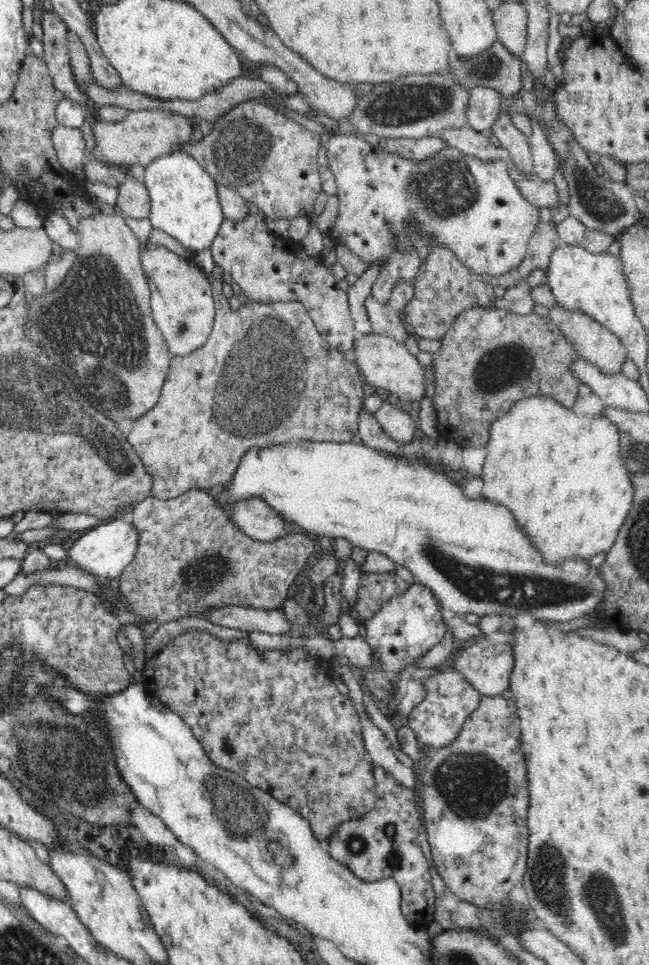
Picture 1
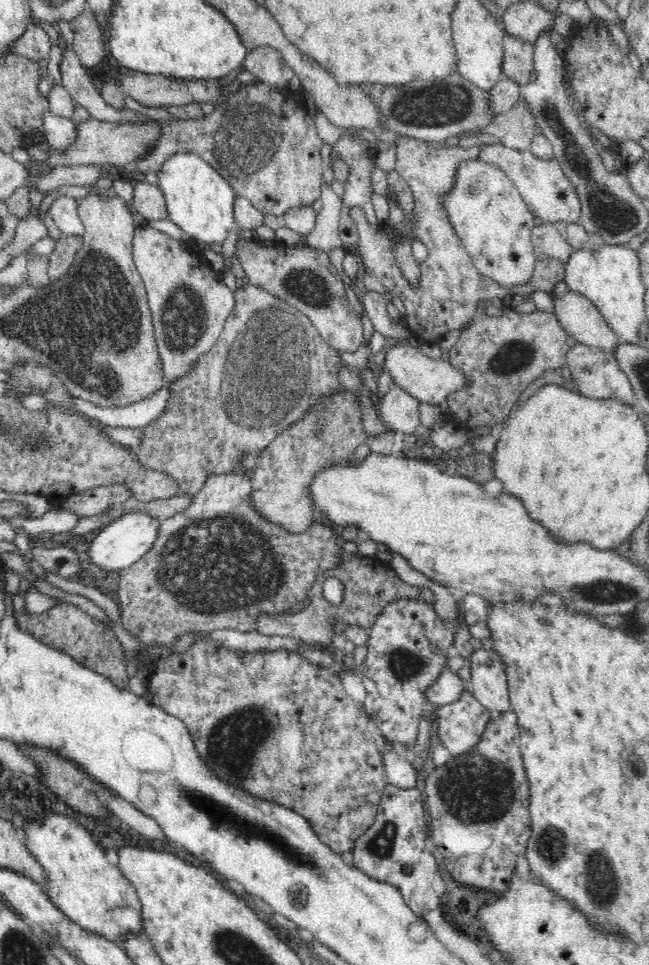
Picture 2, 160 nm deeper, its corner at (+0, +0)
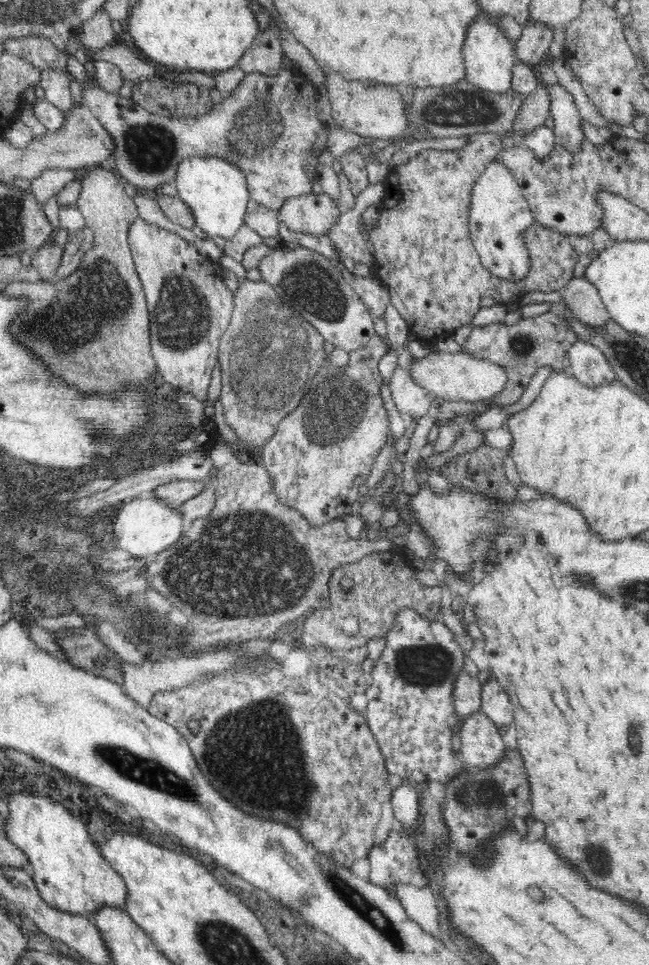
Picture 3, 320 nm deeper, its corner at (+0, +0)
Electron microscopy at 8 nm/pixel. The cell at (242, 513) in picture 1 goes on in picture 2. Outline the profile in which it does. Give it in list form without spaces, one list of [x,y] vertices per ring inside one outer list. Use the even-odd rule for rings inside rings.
[[[344,389],[335,395],[322,395],[319,398],[320,404],[316,404],[316,410],[275,436],[256,457],[254,470],[249,472],[254,509],[264,515],[266,521],[276,523],[290,533],[302,533],[314,525],[318,509],[308,488],[317,473],[328,466],[352,462],[356,448],[371,441],[368,433],[362,429],[363,413],[354,393]]]

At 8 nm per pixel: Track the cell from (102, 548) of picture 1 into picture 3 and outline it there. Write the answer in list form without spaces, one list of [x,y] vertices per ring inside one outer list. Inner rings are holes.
[[[145,495],[122,502],[113,526],[113,538],[117,536],[117,548],[122,548],[134,558],[149,559],[178,542],[187,523],[179,509],[154,496]]]

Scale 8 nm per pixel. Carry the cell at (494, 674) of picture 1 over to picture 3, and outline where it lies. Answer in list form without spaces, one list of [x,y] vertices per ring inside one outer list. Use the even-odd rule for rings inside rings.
[[[492,676],[487,683],[482,684],[481,711],[495,722],[497,727],[509,726],[511,729],[514,713],[508,693]]]

